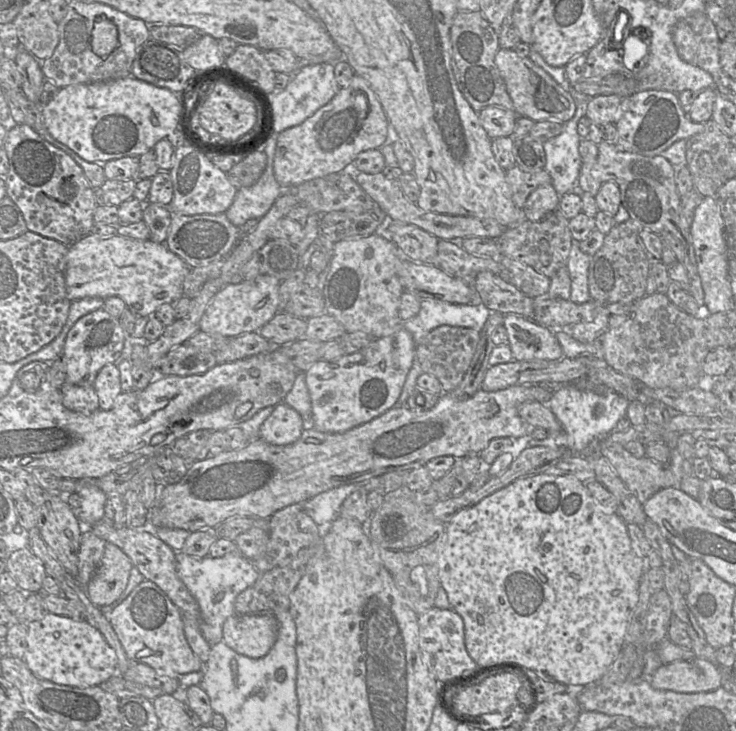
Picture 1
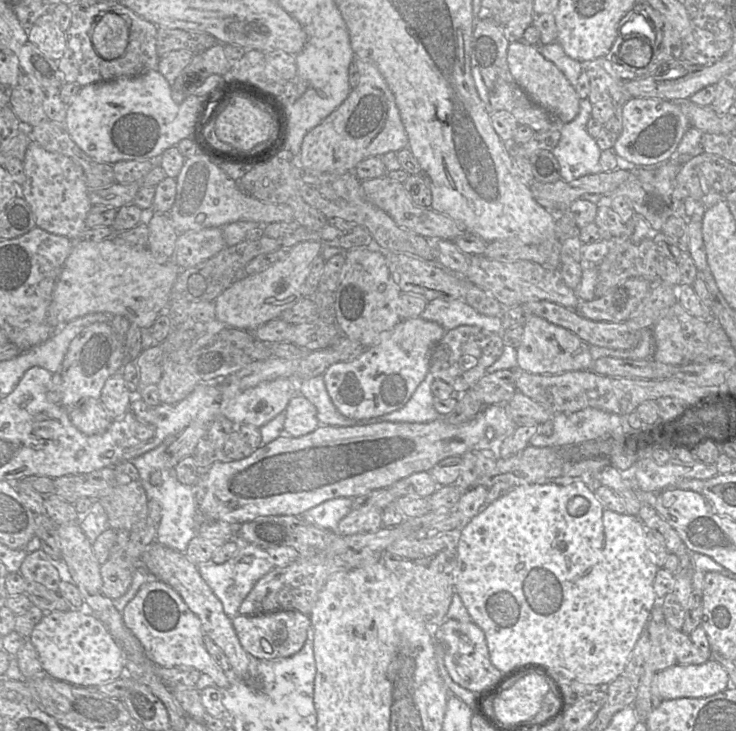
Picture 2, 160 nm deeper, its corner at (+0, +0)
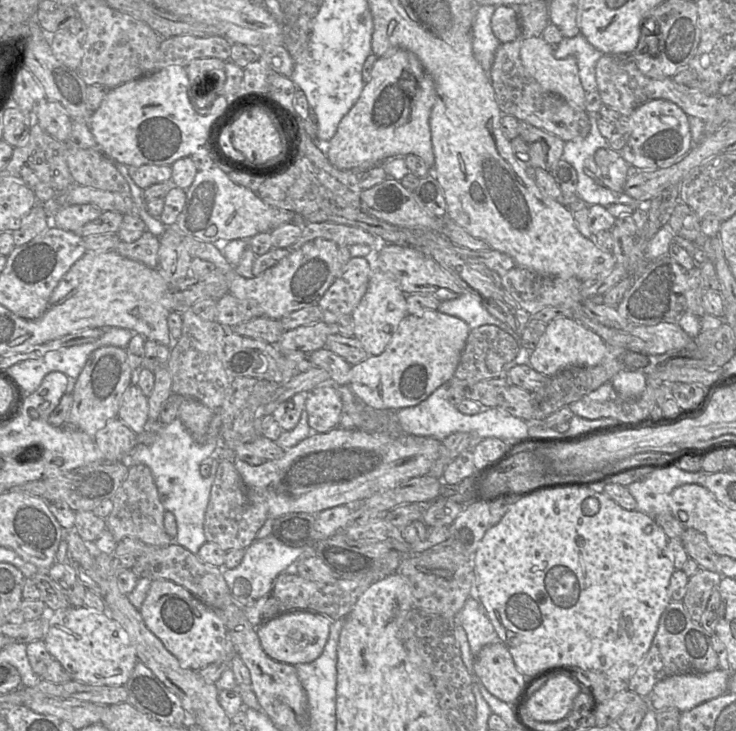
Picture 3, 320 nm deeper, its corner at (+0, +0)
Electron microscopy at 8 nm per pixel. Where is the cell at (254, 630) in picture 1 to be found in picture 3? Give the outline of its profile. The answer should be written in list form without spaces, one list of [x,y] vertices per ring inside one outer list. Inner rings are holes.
[[[293,611],[274,617],[256,628],[265,653],[278,662],[299,665],[315,661],[323,652],[329,638],[332,620],[309,611]]]

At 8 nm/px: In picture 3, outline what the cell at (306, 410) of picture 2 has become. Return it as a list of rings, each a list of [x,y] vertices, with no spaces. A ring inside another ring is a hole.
[[[318,386],[307,393],[308,424],[316,433],[326,433],[340,424],[343,403],[336,387]]]

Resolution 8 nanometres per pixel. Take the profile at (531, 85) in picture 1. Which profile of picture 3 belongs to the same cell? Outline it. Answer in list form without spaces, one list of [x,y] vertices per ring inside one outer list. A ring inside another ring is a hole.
[[[541,36],[522,40],[520,59],[526,71],[547,91],[564,98],[575,109],[585,110],[586,91],[574,56],[556,59]]]

